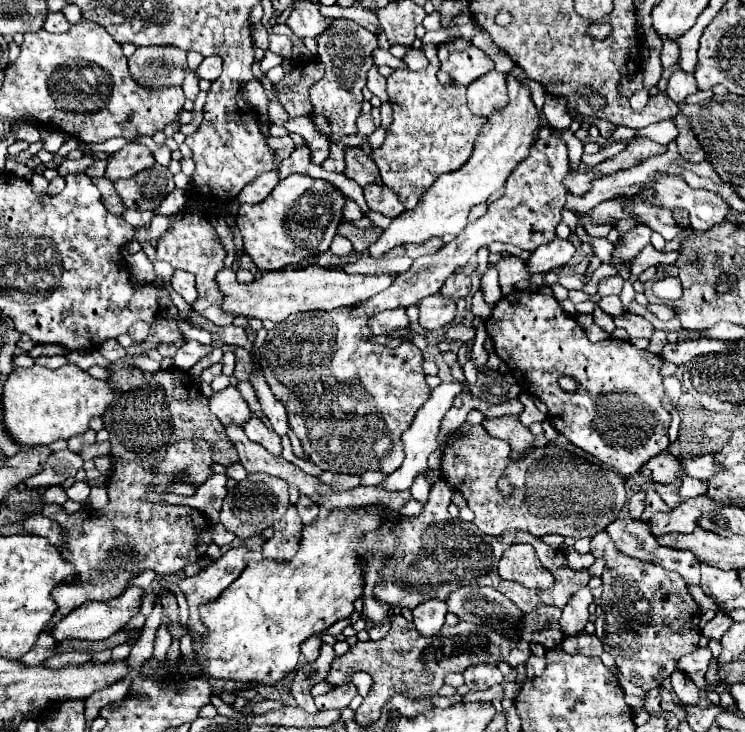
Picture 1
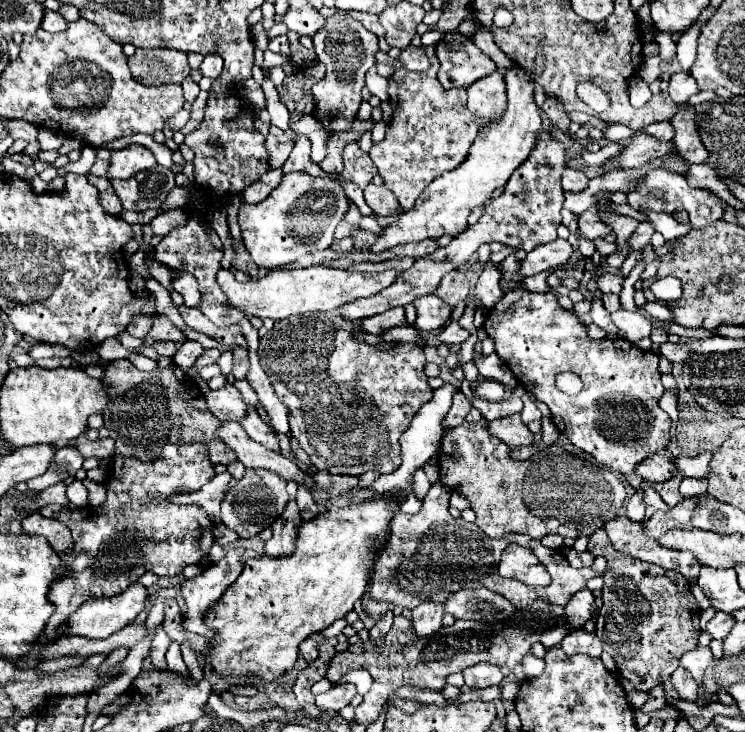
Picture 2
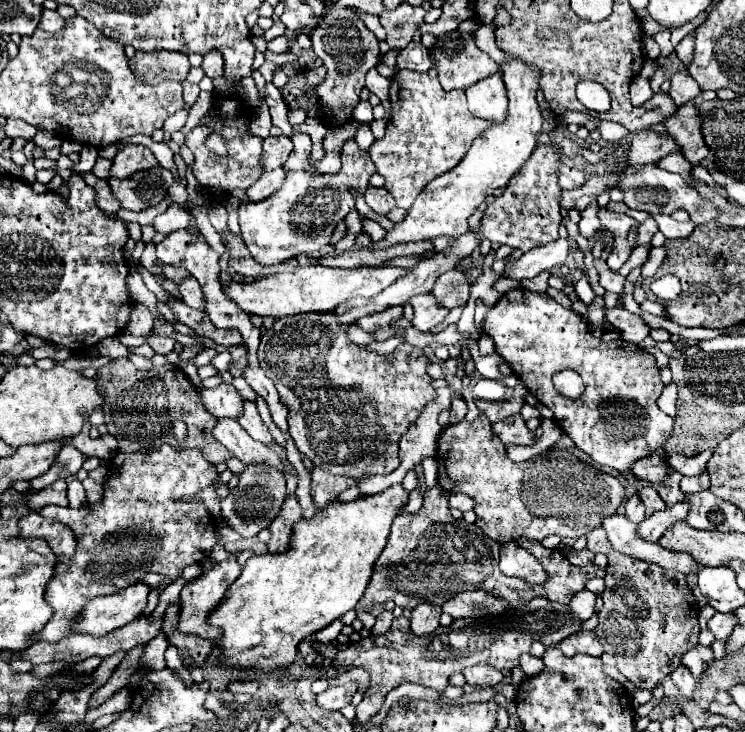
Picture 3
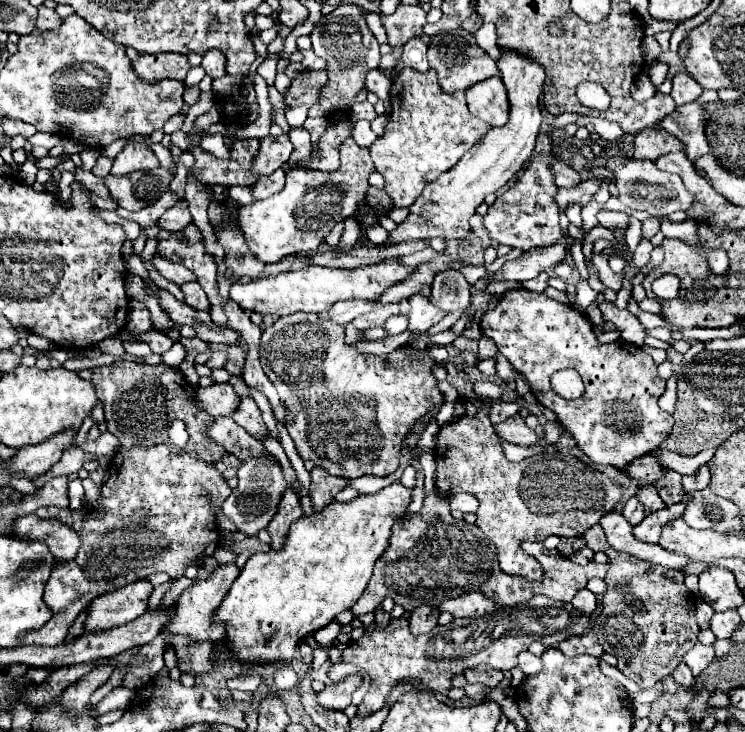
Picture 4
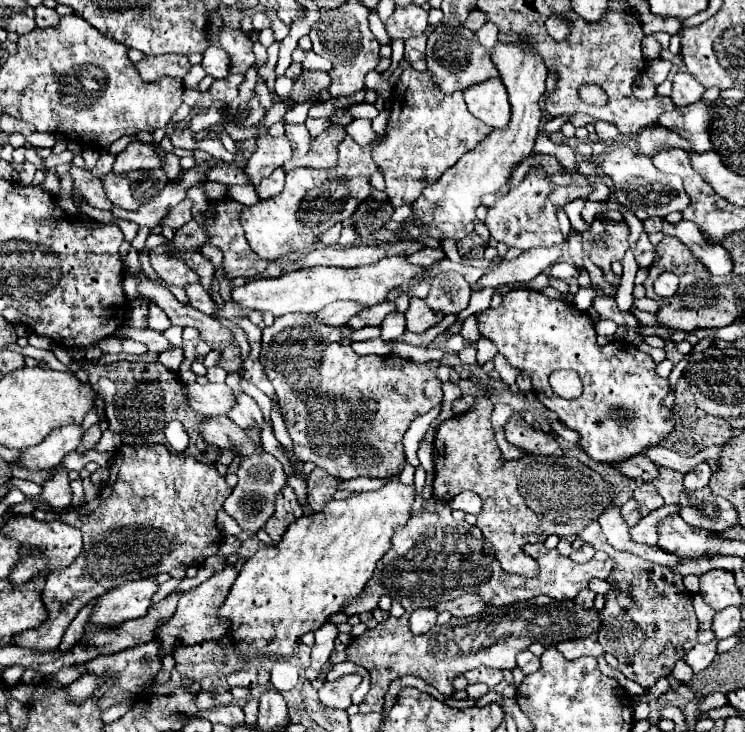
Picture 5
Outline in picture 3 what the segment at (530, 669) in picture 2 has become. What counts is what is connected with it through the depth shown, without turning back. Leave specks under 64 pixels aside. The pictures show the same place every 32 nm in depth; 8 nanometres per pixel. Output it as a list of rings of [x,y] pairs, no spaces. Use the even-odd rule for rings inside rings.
[[[524,654],[524,656],[520,658],[520,666],[522,666],[524,674],[526,674],[528,678],[532,678],[532,676],[538,676],[538,674],[542,672],[544,662],[542,662],[542,658],[536,658],[536,656],[532,656],[532,654]]]

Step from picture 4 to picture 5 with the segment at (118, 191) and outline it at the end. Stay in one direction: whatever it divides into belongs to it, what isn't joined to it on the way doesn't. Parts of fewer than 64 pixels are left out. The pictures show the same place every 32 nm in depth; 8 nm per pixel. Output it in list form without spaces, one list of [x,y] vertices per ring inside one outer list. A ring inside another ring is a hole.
[[[164,168],[138,170],[128,176],[116,176],[110,172],[102,178],[102,182],[112,204],[124,210],[138,210],[142,204],[152,200],[152,196],[158,196],[162,192],[164,184],[168,184],[168,176]]]

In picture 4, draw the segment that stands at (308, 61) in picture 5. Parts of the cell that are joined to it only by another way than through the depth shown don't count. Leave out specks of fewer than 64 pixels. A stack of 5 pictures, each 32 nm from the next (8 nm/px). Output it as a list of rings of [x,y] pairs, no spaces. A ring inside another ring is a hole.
[[[306,50],[306,52],[304,52],[302,66],[304,66],[304,68],[310,68],[310,70],[312,70],[312,68],[326,68],[326,62],[324,62],[322,58],[318,58],[312,50]]]

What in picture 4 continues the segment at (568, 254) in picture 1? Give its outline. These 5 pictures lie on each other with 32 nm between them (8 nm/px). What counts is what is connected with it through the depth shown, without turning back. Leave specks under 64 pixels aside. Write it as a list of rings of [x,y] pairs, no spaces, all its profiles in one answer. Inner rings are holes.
[[[562,238],[556,244],[544,246],[544,248],[532,248],[528,252],[524,252],[520,258],[506,262],[504,268],[500,272],[492,274],[490,282],[498,282],[498,280],[516,280],[516,282],[524,282],[530,278],[536,278],[540,272],[554,268],[556,264],[566,260],[566,252],[568,252],[568,240]]]

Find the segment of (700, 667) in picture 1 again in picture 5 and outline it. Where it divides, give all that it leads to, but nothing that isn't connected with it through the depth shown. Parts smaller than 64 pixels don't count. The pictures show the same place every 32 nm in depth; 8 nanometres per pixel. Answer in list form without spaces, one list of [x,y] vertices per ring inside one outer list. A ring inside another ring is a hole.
[[[712,640],[710,644],[696,644],[692,650],[684,654],[684,662],[694,670],[694,674],[708,668],[710,662],[716,658],[716,644],[718,640]]]

